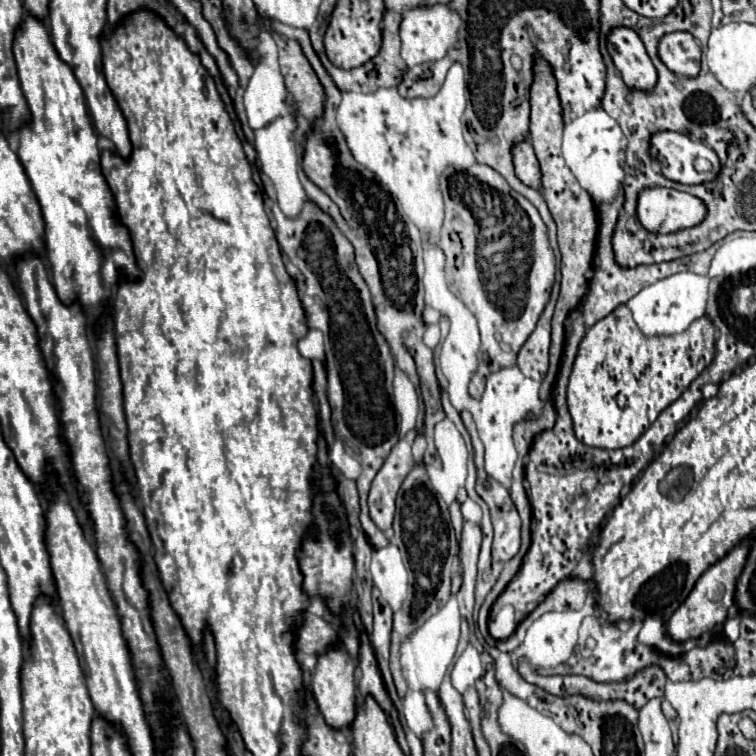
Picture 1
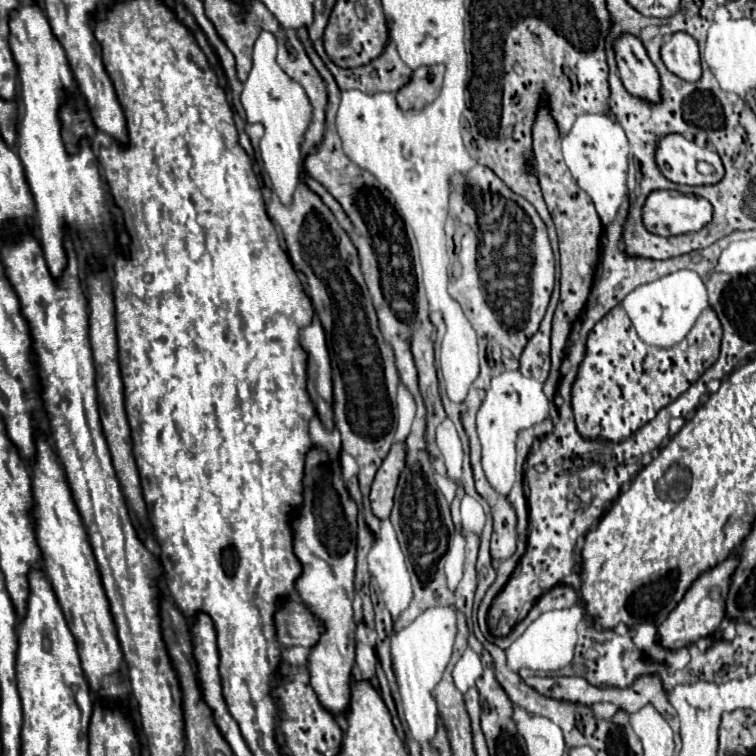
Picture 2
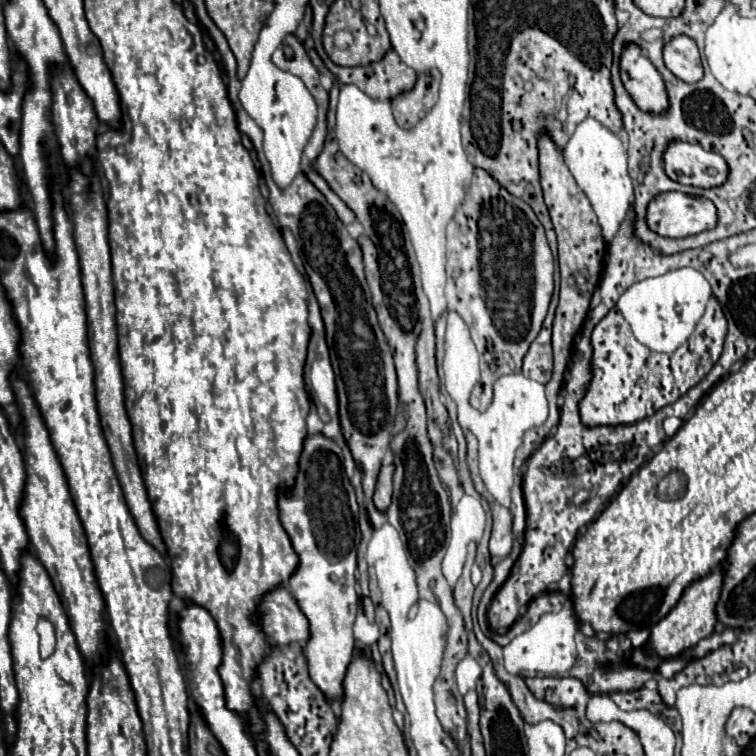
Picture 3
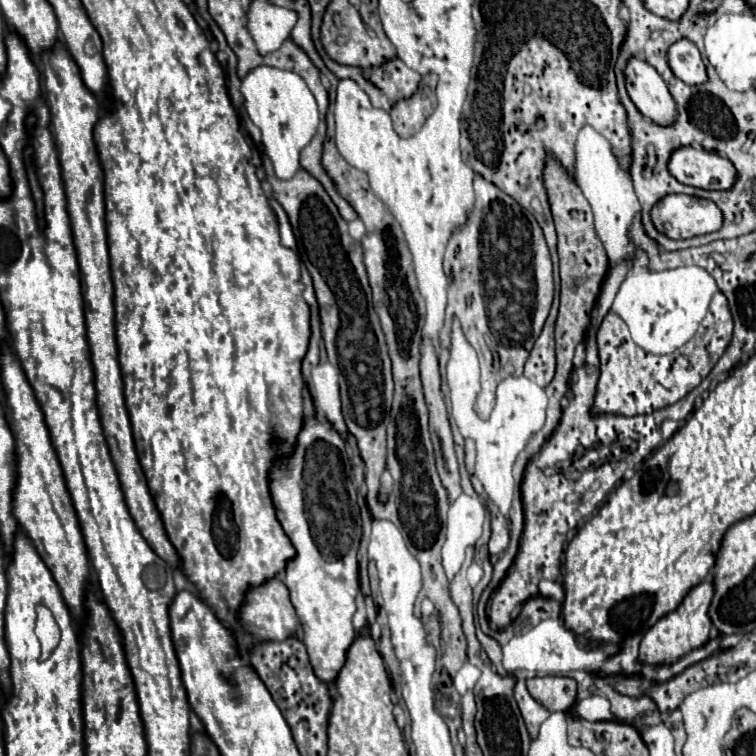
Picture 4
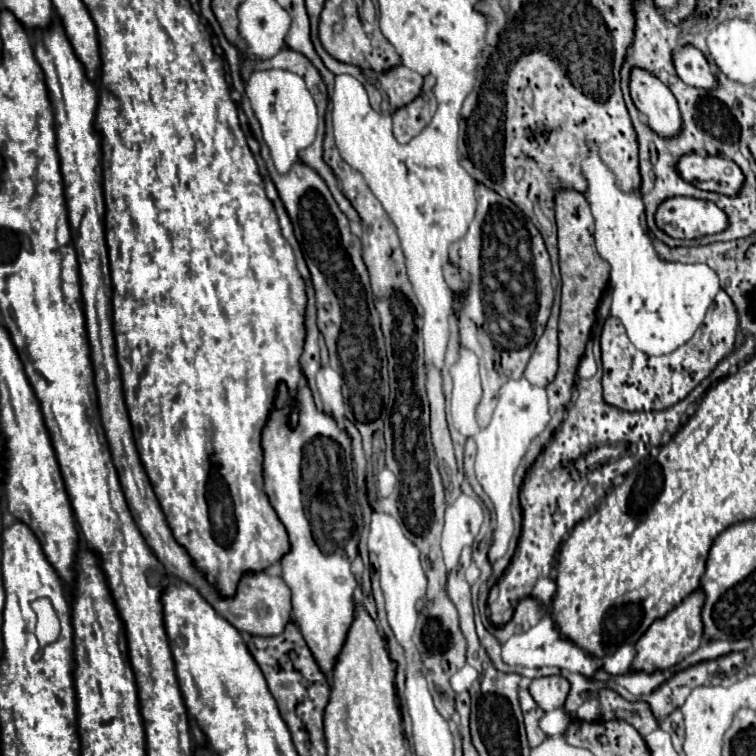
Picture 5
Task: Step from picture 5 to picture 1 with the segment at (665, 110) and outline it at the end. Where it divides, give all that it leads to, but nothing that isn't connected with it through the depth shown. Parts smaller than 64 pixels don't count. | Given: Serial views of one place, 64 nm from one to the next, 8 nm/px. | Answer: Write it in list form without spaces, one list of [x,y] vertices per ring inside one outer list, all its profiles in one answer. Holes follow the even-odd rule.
[[[624,26],[612,28],[608,34],[606,48],[628,88],[640,88],[640,90],[654,88],[658,78],[656,68],[648,58],[640,36],[632,28]]]

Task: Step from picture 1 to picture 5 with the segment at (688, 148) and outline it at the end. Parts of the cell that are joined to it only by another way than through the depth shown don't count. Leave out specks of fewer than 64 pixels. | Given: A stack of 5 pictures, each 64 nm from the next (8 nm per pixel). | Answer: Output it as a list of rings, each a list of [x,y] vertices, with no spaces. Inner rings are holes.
[[[698,152],[680,156],[676,162],[676,172],[682,176],[682,180],[700,190],[710,190],[726,196],[734,196],[744,182],[740,168],[732,160],[708,154],[702,156]]]

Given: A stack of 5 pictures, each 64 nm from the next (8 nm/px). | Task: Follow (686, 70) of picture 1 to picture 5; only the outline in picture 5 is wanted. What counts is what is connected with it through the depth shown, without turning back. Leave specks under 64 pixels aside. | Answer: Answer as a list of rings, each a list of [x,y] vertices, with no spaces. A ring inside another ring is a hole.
[[[680,46],[674,50],[674,68],[682,82],[694,88],[714,88],[718,82],[710,70],[710,64],[706,62],[704,54],[696,46]]]

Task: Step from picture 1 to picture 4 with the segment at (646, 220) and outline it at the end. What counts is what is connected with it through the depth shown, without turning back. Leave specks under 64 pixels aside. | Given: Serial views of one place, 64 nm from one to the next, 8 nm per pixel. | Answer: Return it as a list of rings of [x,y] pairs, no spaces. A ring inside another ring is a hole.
[[[668,194],[650,212],[654,228],[668,238],[692,238],[720,228],[722,212],[712,200]]]

